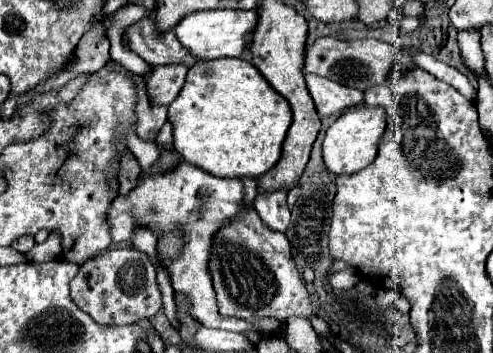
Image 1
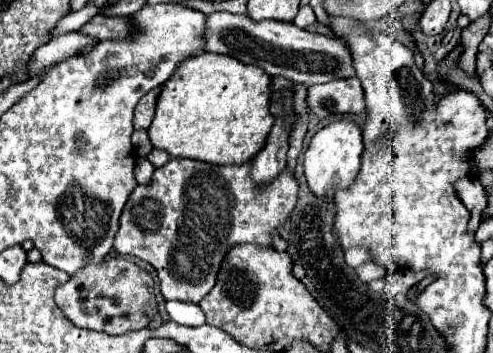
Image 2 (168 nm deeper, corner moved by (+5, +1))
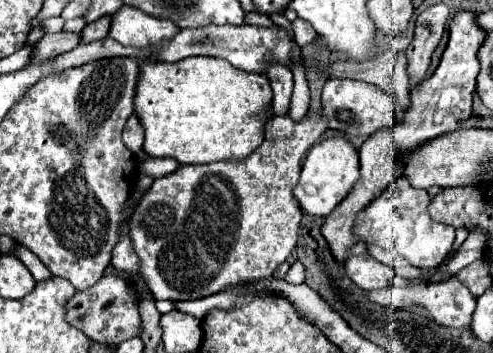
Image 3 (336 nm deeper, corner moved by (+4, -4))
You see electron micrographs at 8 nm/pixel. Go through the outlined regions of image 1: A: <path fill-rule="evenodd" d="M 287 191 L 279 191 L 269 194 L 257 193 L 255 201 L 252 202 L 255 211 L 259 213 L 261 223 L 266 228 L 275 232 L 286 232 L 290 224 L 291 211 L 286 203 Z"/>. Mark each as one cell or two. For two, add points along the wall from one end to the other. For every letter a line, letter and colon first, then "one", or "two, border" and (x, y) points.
A: one

